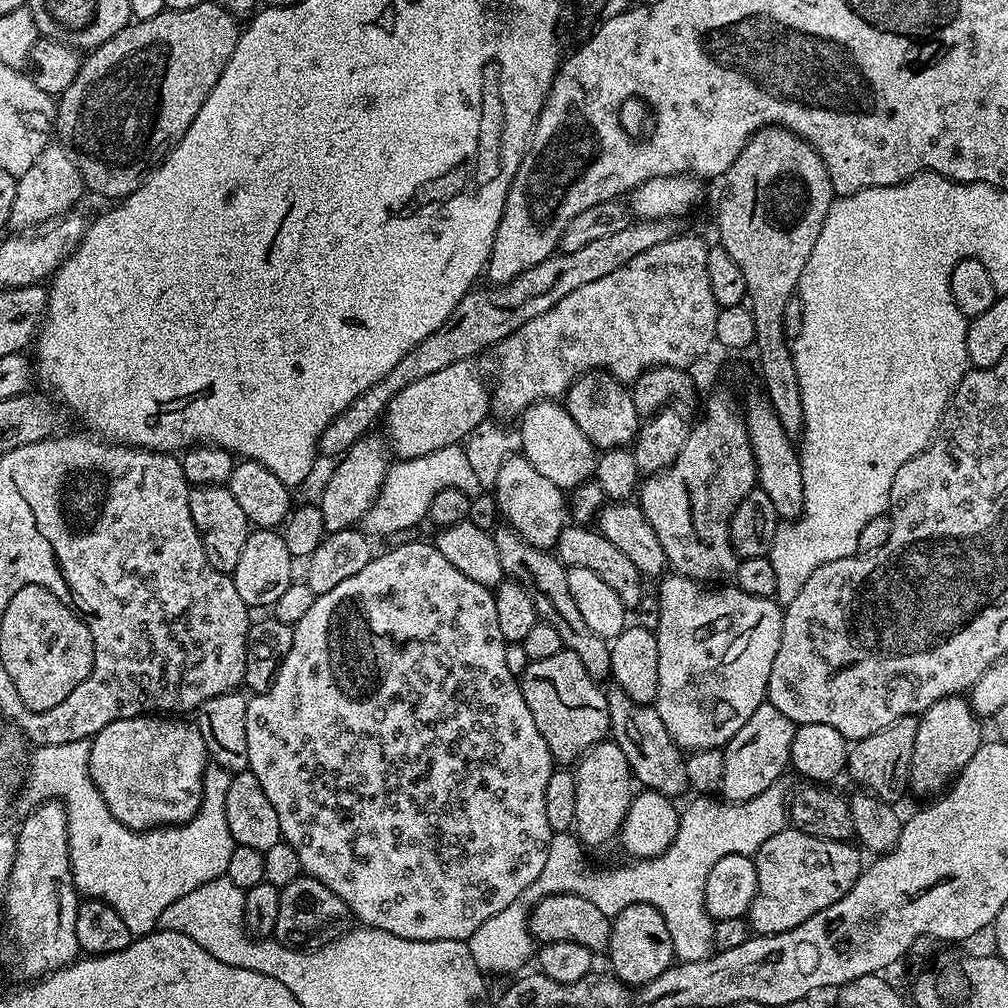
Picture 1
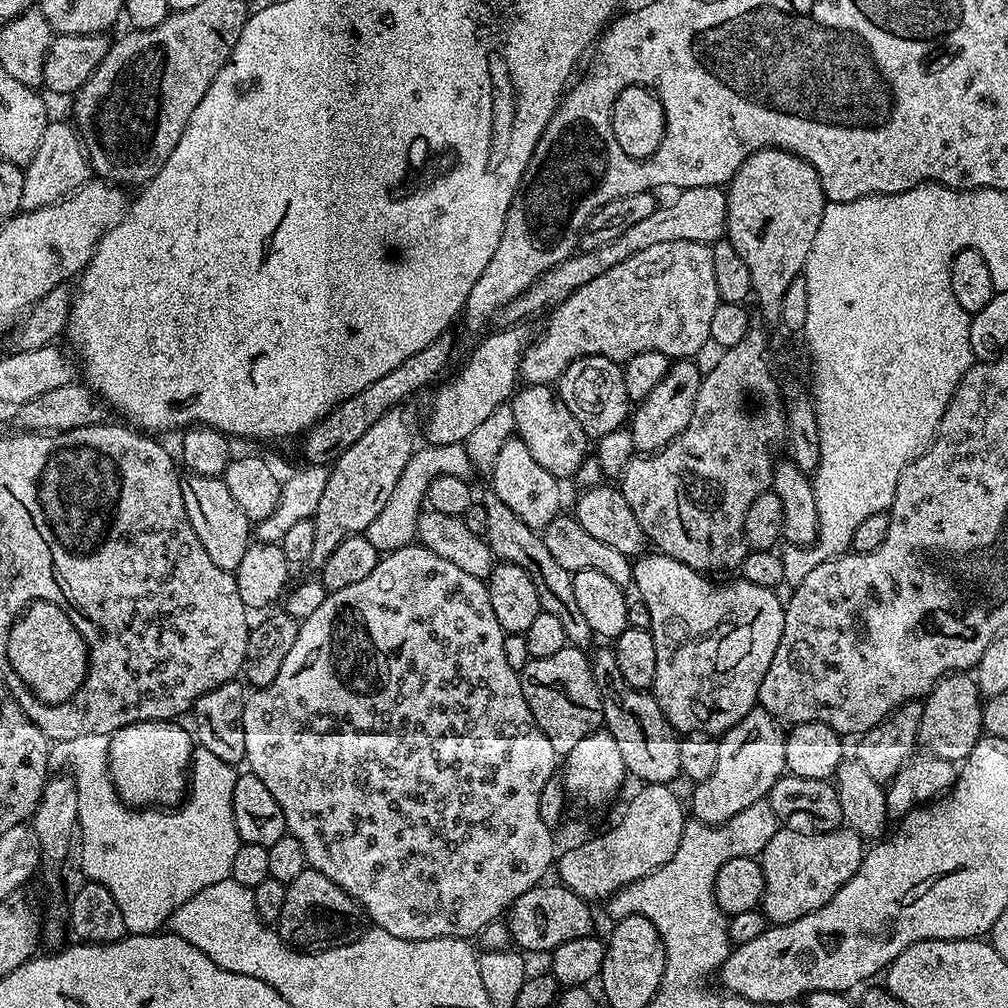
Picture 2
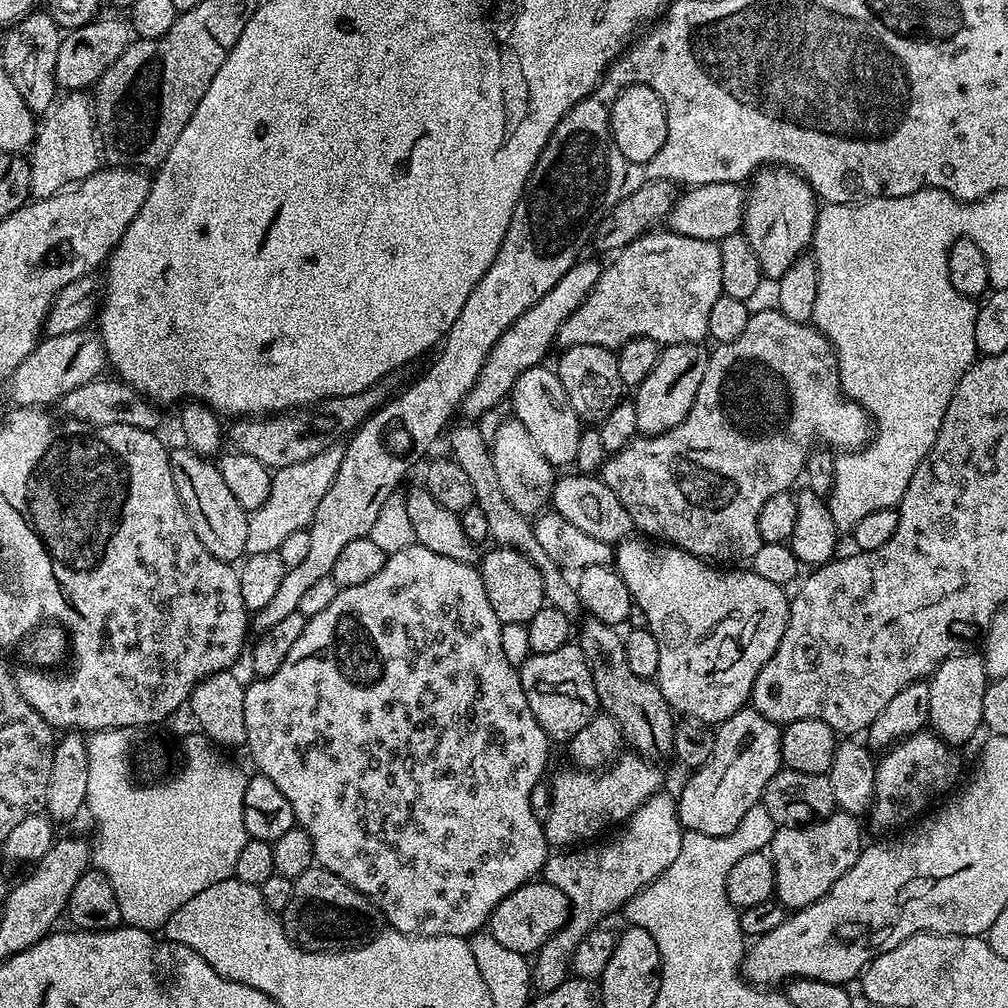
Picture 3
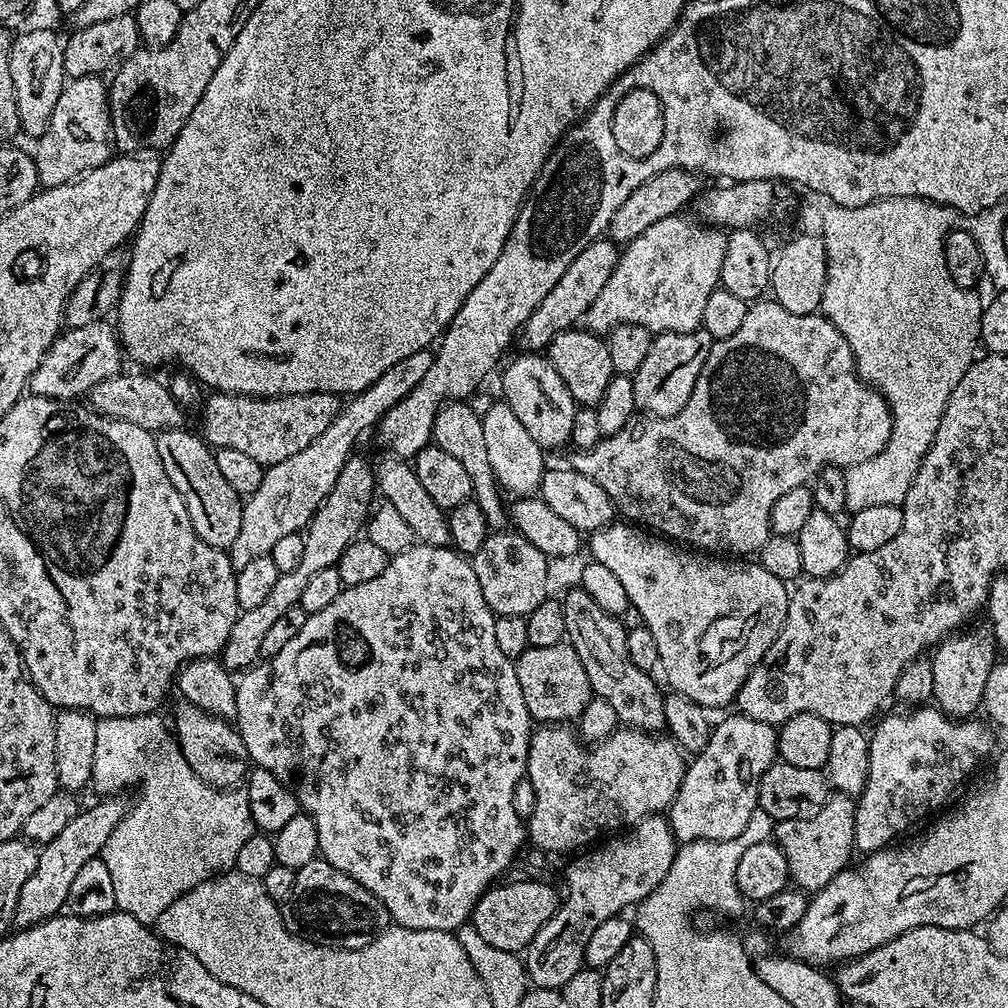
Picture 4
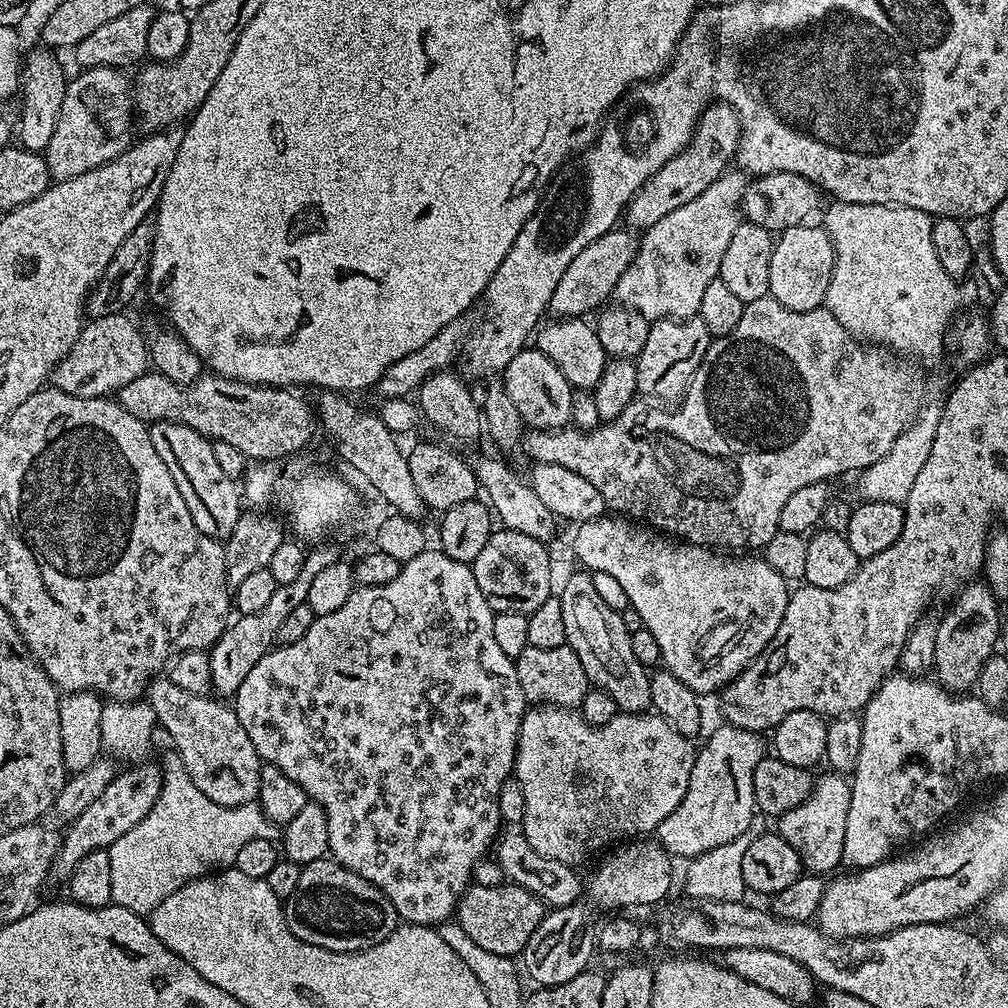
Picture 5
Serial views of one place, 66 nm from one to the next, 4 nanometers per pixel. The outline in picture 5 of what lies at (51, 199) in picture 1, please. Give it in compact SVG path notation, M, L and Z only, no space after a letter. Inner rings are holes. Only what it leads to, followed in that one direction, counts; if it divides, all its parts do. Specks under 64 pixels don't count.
M86 68L67 81L68 89L62 98L62 110L58 114L58 126L54 126L54 138L42 155L53 181L73 180L86 170L94 170L106 162L121 156L133 143L134 105L130 80L118 68Z

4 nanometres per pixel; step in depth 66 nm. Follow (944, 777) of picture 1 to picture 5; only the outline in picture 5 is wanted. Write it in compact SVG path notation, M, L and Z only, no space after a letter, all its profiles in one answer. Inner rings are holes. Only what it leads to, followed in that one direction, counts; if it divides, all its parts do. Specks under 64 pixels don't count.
M984 582L967 585L947 605L948 613L941 615L936 625L938 638L934 642L934 676L941 688L953 694L964 694L979 685L982 666L994 655L1000 639L1002 617L996 607L996 596Z

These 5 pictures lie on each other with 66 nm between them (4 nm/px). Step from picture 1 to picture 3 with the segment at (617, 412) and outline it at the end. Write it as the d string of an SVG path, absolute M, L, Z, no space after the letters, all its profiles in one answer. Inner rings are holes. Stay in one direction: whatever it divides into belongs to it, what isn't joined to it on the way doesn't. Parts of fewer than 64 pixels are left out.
M575 344L561 351L560 361L554 364L554 371L570 398L570 406L578 413L581 421L588 426L603 424L608 415L622 402L620 396L626 386L618 374L617 353L611 348Z

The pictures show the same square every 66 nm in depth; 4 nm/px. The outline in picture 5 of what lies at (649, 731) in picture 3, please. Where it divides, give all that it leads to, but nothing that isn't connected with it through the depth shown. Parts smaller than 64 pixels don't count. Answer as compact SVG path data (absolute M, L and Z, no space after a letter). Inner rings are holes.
M584 570L579 571L566 577L564 585L558 588L562 619L566 625L564 643L574 650L574 654L578 654L578 662L582 662L582 670L586 670L589 685L601 692L608 692L621 713L647 713L652 708L649 669L641 666L638 658L634 658L632 635L622 623L620 613L602 602L591 575Z

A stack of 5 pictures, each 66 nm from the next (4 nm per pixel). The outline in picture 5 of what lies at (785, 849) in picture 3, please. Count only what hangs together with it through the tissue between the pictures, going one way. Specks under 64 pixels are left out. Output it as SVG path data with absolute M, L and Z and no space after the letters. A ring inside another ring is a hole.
M828 774L832 776L824 776L815 781L812 786L812 795L808 797L806 802L802 802L802 806L794 806L794 810L790 810L785 816L779 817L778 834L786 842L790 842L790 846L794 846L794 850L798 854L801 865L809 873L812 874L832 874L837 871L836 867L841 867L844 855L842 854L842 846L846 842L846 814L850 810L850 798L852 797L852 785L847 779L844 780L843 775Z

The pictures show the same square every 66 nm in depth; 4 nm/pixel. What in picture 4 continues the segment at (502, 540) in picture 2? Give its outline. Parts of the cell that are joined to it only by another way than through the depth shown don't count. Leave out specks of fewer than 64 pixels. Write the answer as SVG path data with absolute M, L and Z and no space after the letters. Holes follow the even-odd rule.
M449 402L440 409L436 415L432 439L435 447L446 450L446 454L454 454L472 483L472 495L478 506L482 506L482 514L486 514L488 527L492 530L500 530L509 523L510 508L502 495L502 489L496 483L494 466L490 466L490 450L486 450L486 430L484 421L479 411L475 412L468 402Z

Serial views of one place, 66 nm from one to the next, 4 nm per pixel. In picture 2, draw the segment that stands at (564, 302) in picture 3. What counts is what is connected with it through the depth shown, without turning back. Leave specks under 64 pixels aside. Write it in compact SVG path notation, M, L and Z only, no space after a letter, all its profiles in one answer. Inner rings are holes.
M506 326L502 332L489 331L484 341L472 352L472 357L456 372L449 384L444 384L432 396L432 409L428 412L428 425L422 432L428 435L428 444L464 444L499 410L511 401L518 388L518 377L522 372L524 352L530 343L530 335L524 326Z

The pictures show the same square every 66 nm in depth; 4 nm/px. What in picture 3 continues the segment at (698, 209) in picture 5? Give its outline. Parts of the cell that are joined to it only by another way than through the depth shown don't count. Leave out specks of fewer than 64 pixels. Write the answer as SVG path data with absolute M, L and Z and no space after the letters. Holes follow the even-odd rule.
M653 230L639 236L633 244L619 249L616 261L601 271L594 290L562 322L555 343L569 348L575 344L602 346L619 350L622 345L639 336L650 338L662 346L670 344L699 344L708 336L710 310L722 294L722 254L720 245L714 240L686 238L677 232Z

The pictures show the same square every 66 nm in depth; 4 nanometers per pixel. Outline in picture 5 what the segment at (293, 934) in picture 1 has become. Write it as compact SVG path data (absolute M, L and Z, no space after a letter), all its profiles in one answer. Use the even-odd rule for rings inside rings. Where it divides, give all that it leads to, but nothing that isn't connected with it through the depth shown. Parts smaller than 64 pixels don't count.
M331 858L303 865L298 887L294 889L294 894L290 894L288 900L283 901L283 905L286 922L299 940L331 952L365 952L368 948L378 946L383 940L390 938L392 931L398 927L396 908L390 902L390 898L386 898L386 894L382 894L378 886L342 867Z

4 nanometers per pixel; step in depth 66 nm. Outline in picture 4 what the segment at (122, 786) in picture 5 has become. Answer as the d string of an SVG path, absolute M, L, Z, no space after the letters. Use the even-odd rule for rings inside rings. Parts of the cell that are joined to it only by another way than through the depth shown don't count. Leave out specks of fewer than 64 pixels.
M100 798L93 808L77 811L76 816L66 822L66 827L61 830L49 844L39 849L34 874L26 878L22 886L22 894L18 894L18 906L14 921L17 929L33 928L43 920L49 920L63 909L67 902L70 886L77 877L78 870L99 857L106 846L106 838L114 834L118 822L126 815L126 804L120 798Z

